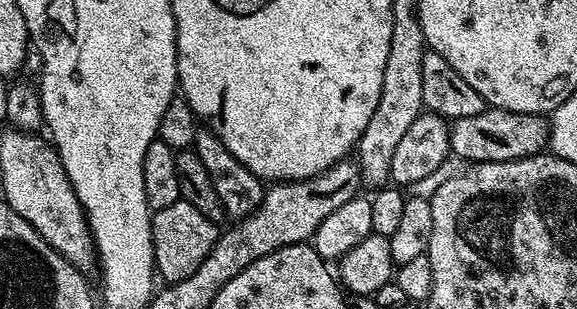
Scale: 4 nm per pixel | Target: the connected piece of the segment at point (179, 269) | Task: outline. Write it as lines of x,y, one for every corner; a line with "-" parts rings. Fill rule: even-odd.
186,201
171,203
171,207
156,210
151,217
151,239
156,272
162,282
172,283
187,279
207,259
219,236
218,226
203,211
191,207

